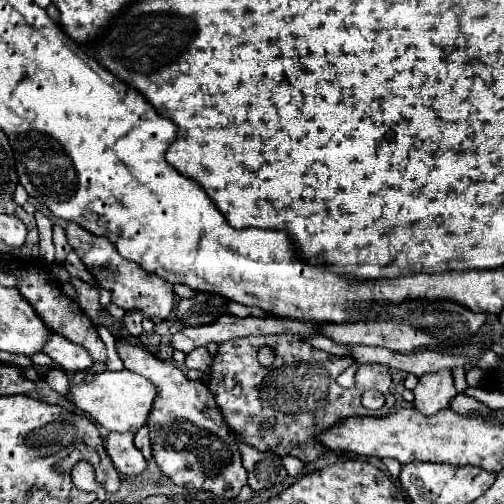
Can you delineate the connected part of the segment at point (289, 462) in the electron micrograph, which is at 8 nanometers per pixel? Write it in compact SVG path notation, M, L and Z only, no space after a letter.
M285 456L285 458L283 458L283 466L287 468L287 474L289 474L291 478L299 478L299 476L305 474L305 464L303 464L301 460L293 458L293 456Z

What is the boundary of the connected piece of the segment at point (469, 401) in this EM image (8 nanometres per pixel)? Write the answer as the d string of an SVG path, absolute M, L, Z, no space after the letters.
M459 394L453 402L451 402L451 408L455 410L455 412L459 412L459 414L471 414L471 412L483 412L483 416L487 418L489 416L489 408L485 406L485 404L481 404L481 402L477 402L475 398L469 398L469 396L465 396L465 394Z

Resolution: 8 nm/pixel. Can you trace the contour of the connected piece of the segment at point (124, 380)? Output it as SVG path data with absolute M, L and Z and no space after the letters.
M129 370L101 372L95 376L91 384L83 384L83 382L75 384L71 386L71 392L69 392L71 402L81 410L85 410L95 422L99 422L111 432L131 432L131 434L139 432L141 426L147 426L157 394L159 390L151 380Z

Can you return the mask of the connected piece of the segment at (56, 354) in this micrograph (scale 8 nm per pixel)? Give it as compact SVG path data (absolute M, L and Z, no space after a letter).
M53 334L43 352L49 354L55 360L55 364L67 372L87 370L95 364L95 358L81 344L67 340L63 334Z

